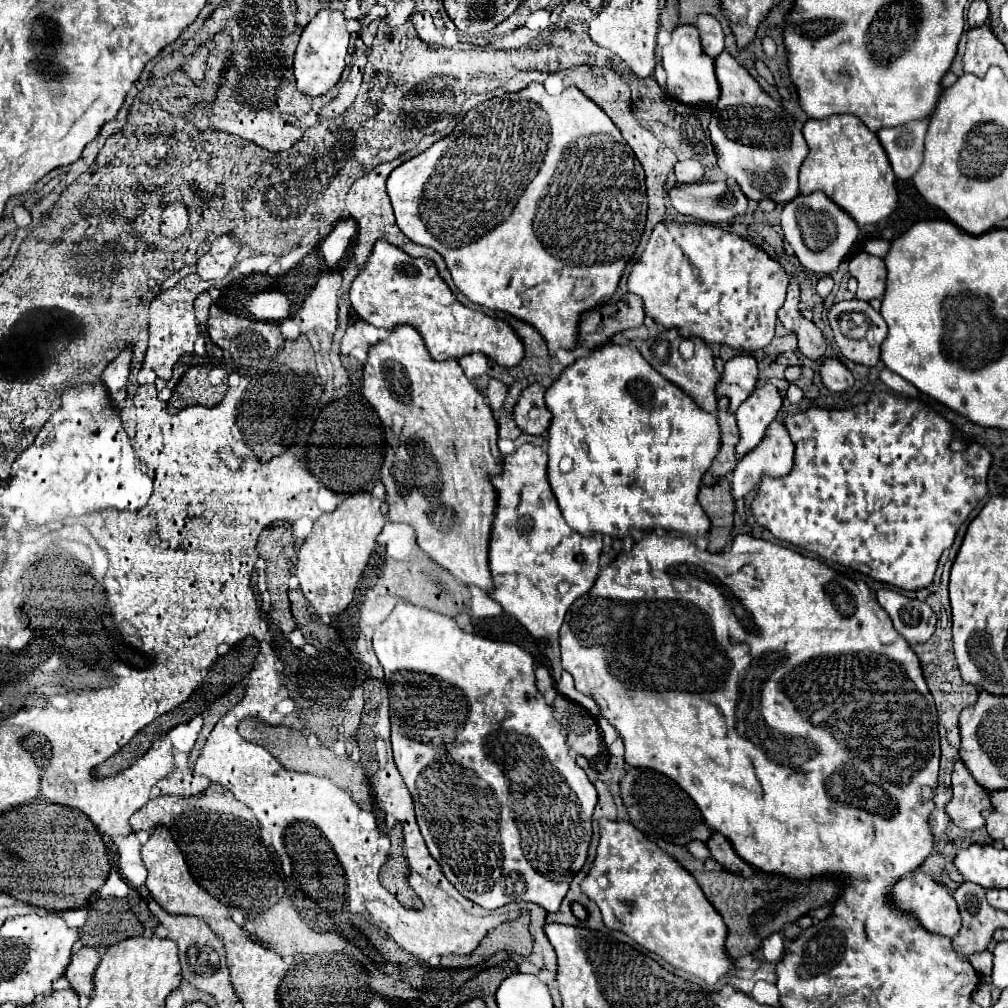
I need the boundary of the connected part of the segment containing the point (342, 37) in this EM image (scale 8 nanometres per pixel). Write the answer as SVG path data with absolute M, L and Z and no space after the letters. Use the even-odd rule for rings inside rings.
M322 9L302 31L300 43L294 55L294 75L298 91L310 97L328 93L342 77L346 67L346 49L348 49L348 31L346 21L340 11Z

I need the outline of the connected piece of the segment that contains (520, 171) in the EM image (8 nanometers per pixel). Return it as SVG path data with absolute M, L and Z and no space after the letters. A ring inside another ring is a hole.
M530 83L526 89L518 91L518 93L508 93L504 97L494 97L488 99L480 105L476 105L474 109L468 111L468 115L456 125L456 129L444 137L446 145L444 147L428 147L426 151L422 151L420 155L404 161L402 165L398 165L388 181L388 193L390 193L390 201L394 207L394 215L396 215L396 223L402 229L402 233L418 243L418 245L426 245L436 249L448 269L452 269L452 279L456 283L456 287L476 305L484 305L492 311L504 311L510 313L530 325L534 325L540 335L546 339L550 355L554 357L558 349L566 349L572 351L578 347L580 341L580 315L592 309L598 309L602 305L608 305L612 295L618 289L620 277L626 269L626 265L630 263L630 259L636 255L636 249L640 245L642 233L644 233L644 225L646 225L646 213L648 213L648 203L646 199L640 199L642 195L636 197L636 193L646 193L646 185L644 185L644 169L640 165L640 161L636 159L634 151L628 147L628 143L624 141L624 137L620 135L618 127L610 121L610 117L600 109L593 101L592 105L588 105L588 113L592 113L590 119L590 131L588 129L576 129L574 127L574 119L566 121L566 119L554 119L554 125L548 125L548 109L552 109L552 97L548 97L548 91L544 89L544 85L540 83ZM488 145L492 145L492 159L490 163L476 163L476 169L470 169L470 165L474 165L474 161L488 161ZM616 163L630 163L630 169L620 169L620 173L616 173Z

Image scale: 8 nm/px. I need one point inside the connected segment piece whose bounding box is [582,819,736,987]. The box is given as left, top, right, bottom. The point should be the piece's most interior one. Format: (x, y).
(642, 891)

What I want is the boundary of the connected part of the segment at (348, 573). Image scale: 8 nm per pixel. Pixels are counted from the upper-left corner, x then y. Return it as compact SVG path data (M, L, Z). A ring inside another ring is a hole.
M354 493L346 497L336 511L324 513L314 523L312 535L298 549L296 577L300 579L304 597L312 603L316 613L341 613L350 605L384 523L382 501L374 499L372 493Z

